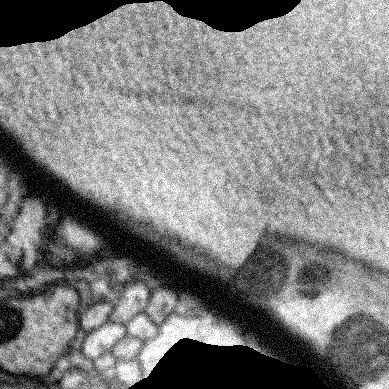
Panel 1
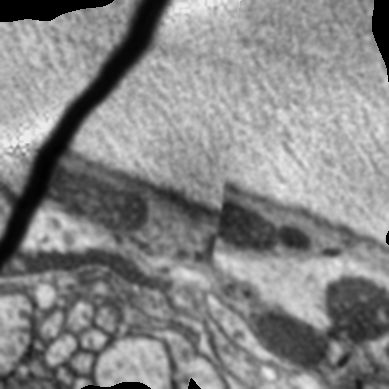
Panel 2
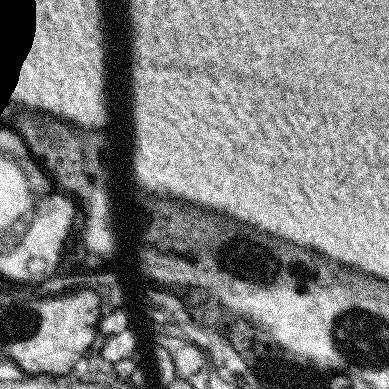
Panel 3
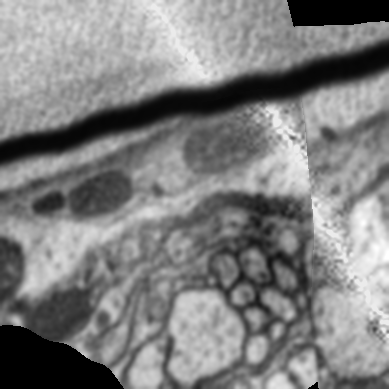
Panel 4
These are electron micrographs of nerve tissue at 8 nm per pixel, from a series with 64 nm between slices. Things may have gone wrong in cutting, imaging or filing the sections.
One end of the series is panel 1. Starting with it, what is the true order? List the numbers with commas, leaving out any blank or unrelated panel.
1, 3, 4, 2

